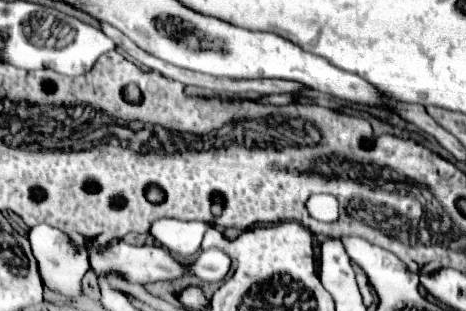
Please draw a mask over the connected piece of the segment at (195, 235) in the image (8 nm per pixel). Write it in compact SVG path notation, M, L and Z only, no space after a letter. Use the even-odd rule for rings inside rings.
M174 218L156 220L150 228L150 234L172 254L180 258L192 258L200 250L202 236L208 224L204 222L182 222Z

